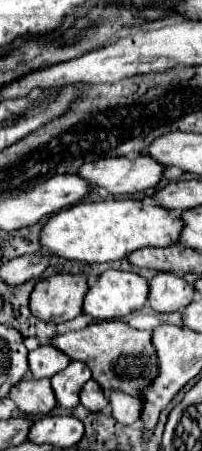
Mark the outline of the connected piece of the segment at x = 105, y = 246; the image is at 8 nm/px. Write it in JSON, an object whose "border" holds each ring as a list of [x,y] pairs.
{"border":[[[111,199],[111,201],[95,201],[95,203],[79,203],[69,209],[61,209],[59,213],[51,215],[49,221],[43,225],[39,241],[45,251],[57,255],[67,261],[81,261],[81,263],[105,263],[117,261],[127,257],[131,251],[141,247],[169,247],[169,243],[177,241],[177,231],[181,229],[181,219],[157,205],[145,205],[133,199]]]}

